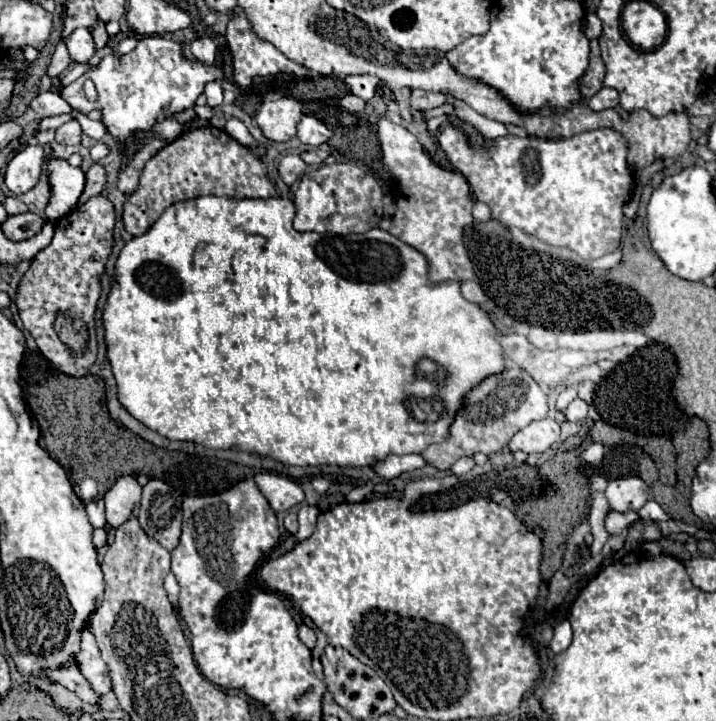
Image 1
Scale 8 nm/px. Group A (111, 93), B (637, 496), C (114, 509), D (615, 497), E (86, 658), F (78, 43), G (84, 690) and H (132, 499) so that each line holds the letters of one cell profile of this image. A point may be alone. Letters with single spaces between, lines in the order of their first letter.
A
B D
C H
E
F
G

